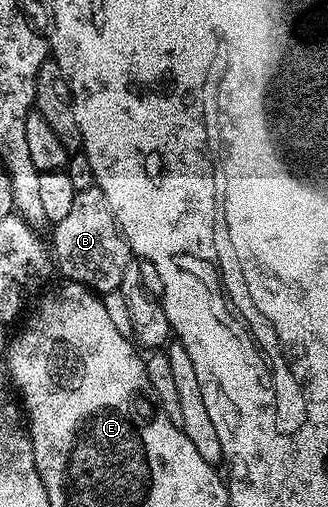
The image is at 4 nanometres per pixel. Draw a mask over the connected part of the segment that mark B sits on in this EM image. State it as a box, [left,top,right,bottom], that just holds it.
[50,187,134,295]

